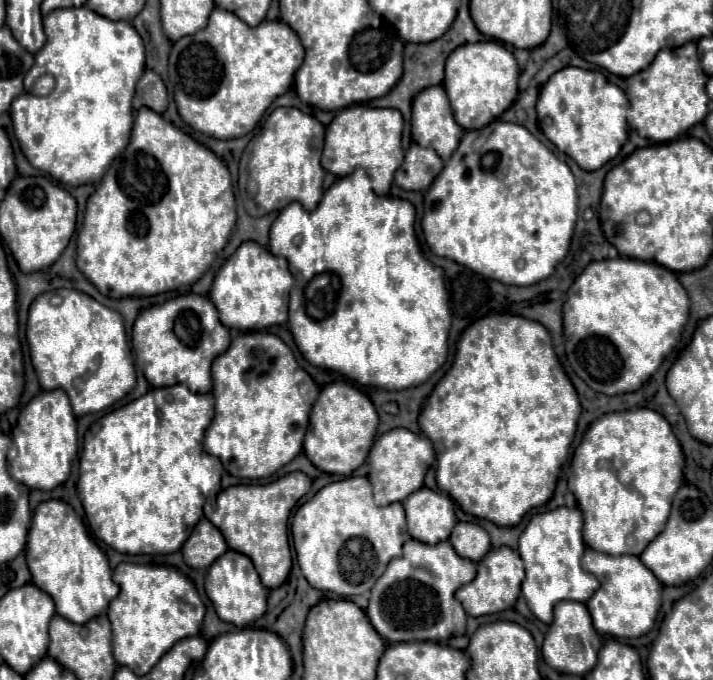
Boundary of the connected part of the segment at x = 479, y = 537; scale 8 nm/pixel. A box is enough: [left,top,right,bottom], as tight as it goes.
[449,522,491,562]

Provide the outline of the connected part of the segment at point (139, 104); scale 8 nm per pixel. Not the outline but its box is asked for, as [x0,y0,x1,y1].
[133,70,167,114]

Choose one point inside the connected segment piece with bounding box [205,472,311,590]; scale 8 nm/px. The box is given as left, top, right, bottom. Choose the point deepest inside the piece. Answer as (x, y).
(253, 519)

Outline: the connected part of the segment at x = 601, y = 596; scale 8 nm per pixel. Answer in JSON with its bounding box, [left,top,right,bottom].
[583,548,663,638]

